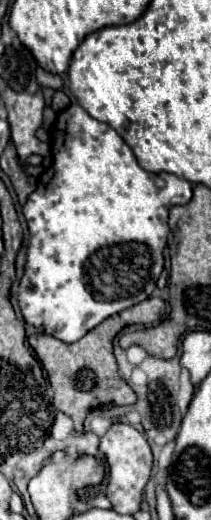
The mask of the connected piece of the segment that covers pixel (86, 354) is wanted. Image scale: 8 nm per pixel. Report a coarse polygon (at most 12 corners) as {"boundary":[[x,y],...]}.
{"boundary":[[160,298],[106,318],[78,342],[32,334],[54,406],[82,432],[94,408],[134,404],[112,340],[160,322]]}

